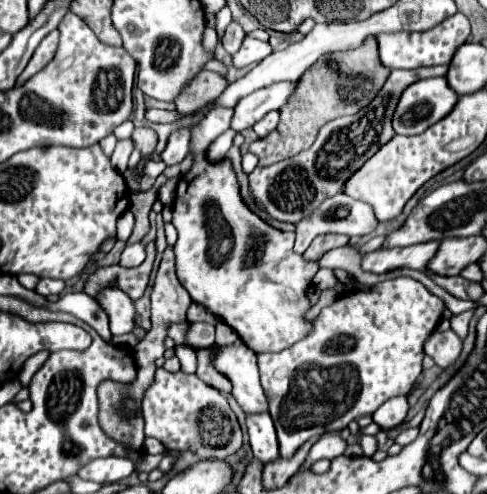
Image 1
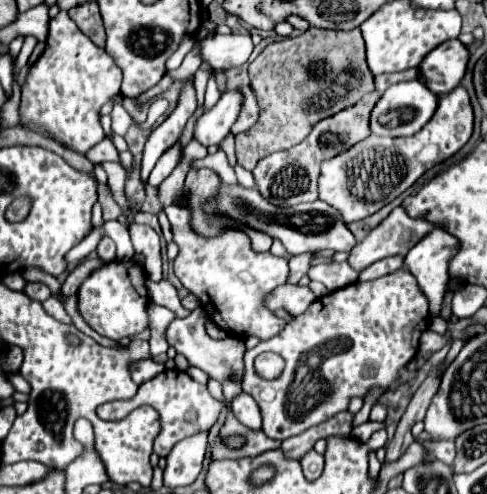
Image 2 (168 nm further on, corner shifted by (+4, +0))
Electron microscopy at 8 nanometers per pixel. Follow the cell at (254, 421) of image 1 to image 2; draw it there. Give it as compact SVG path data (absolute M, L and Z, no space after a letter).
M241 392L233 402L231 402L231 410L235 414L235 418L251 428L251 430L261 430L261 410L257 408L257 402L253 400L253 396Z

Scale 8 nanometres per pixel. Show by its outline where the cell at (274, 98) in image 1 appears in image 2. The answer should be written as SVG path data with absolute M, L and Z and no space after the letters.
M227 90L213 110L201 114L195 124L193 138L197 138L205 146L219 144L231 132L231 126L237 122L243 102L245 98L241 90Z

